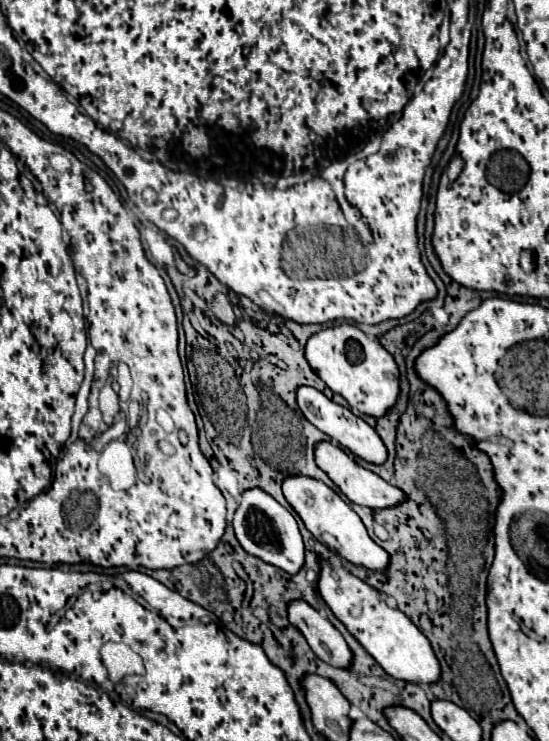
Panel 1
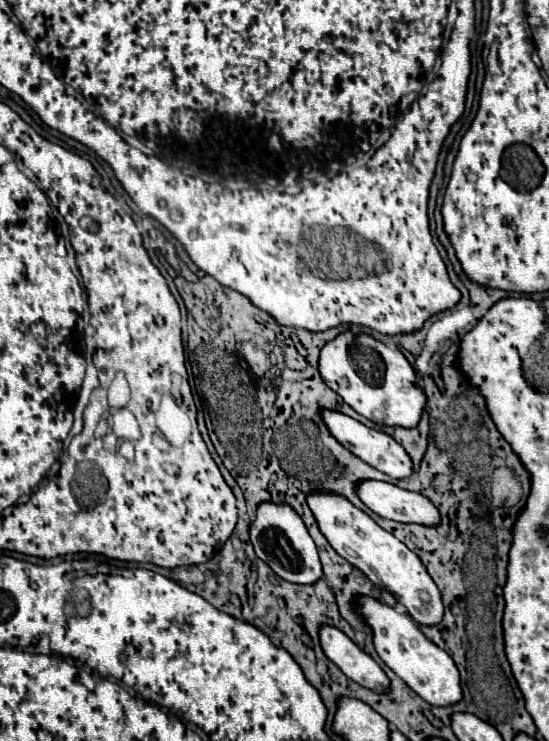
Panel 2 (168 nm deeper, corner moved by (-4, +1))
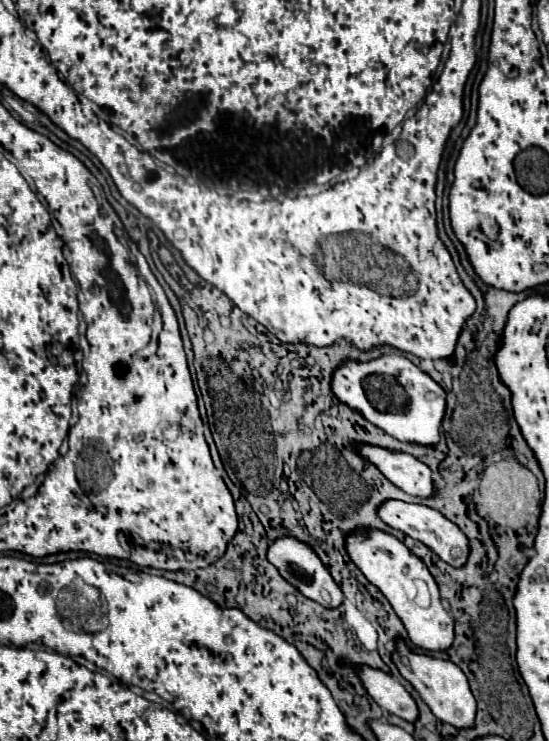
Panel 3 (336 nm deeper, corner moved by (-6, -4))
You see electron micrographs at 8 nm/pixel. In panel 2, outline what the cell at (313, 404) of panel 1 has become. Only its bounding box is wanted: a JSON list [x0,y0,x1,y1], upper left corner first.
[322,412,412,480]

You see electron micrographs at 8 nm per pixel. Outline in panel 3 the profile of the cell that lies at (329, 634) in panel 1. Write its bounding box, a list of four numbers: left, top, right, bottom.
[354,665,418,721]

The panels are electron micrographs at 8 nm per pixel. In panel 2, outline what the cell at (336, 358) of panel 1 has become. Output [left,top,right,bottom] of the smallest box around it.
[320,332,426,428]

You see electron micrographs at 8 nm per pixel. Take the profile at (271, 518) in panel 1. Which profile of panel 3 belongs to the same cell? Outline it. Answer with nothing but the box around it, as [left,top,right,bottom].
[266,537,342,607]

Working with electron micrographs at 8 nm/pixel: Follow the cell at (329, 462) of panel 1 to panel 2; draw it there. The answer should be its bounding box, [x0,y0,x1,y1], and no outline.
[356,480,440,526]

